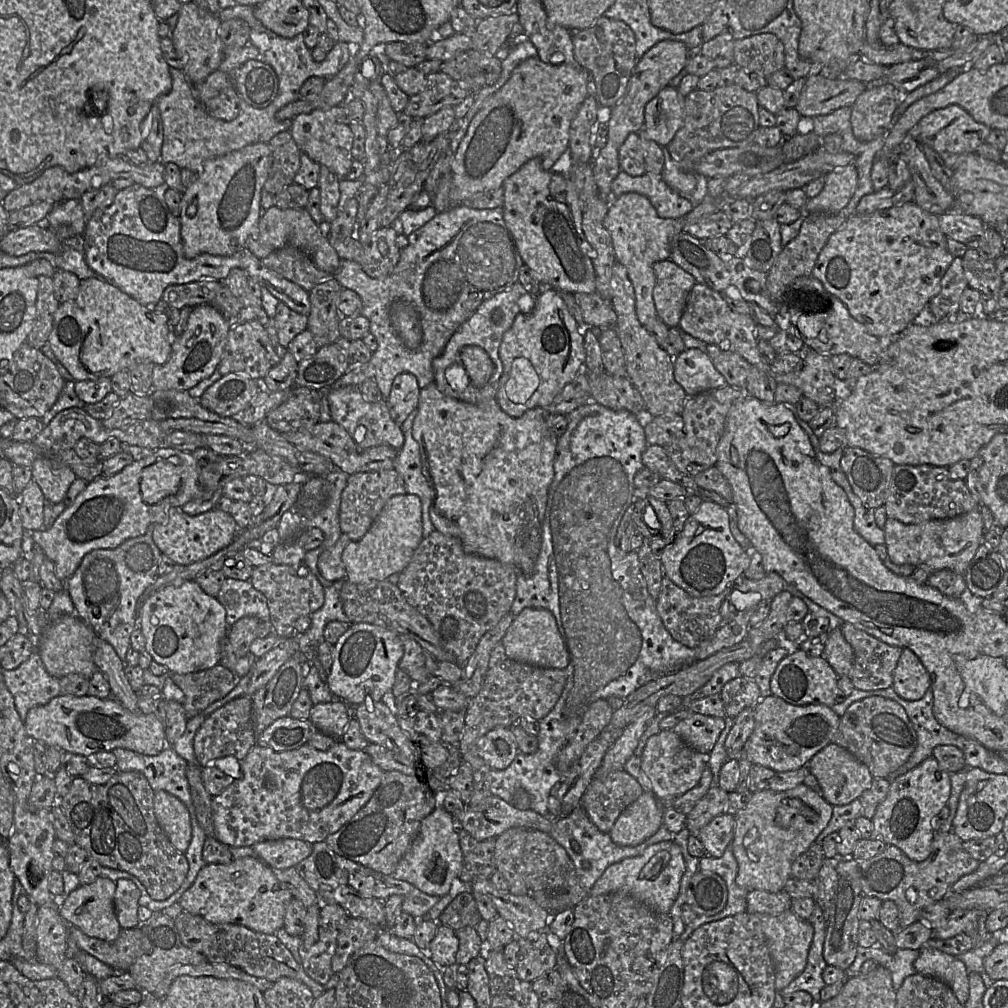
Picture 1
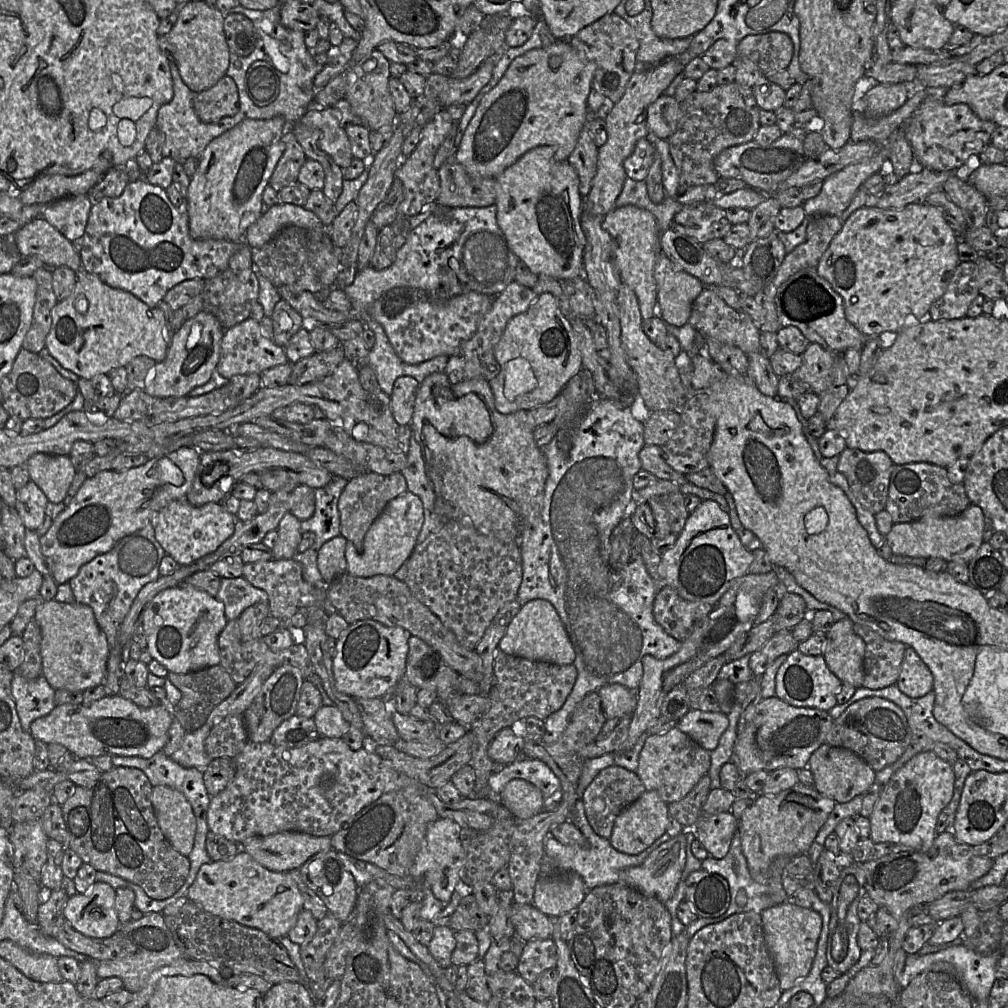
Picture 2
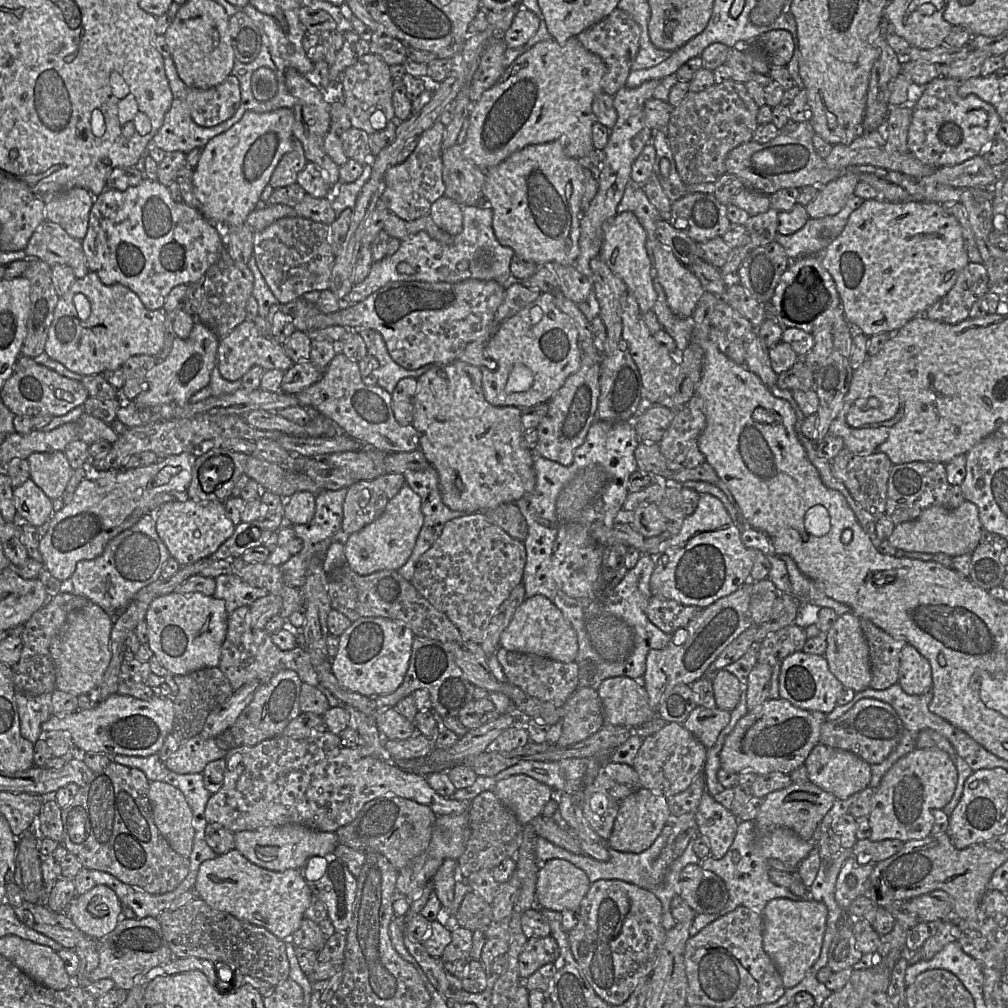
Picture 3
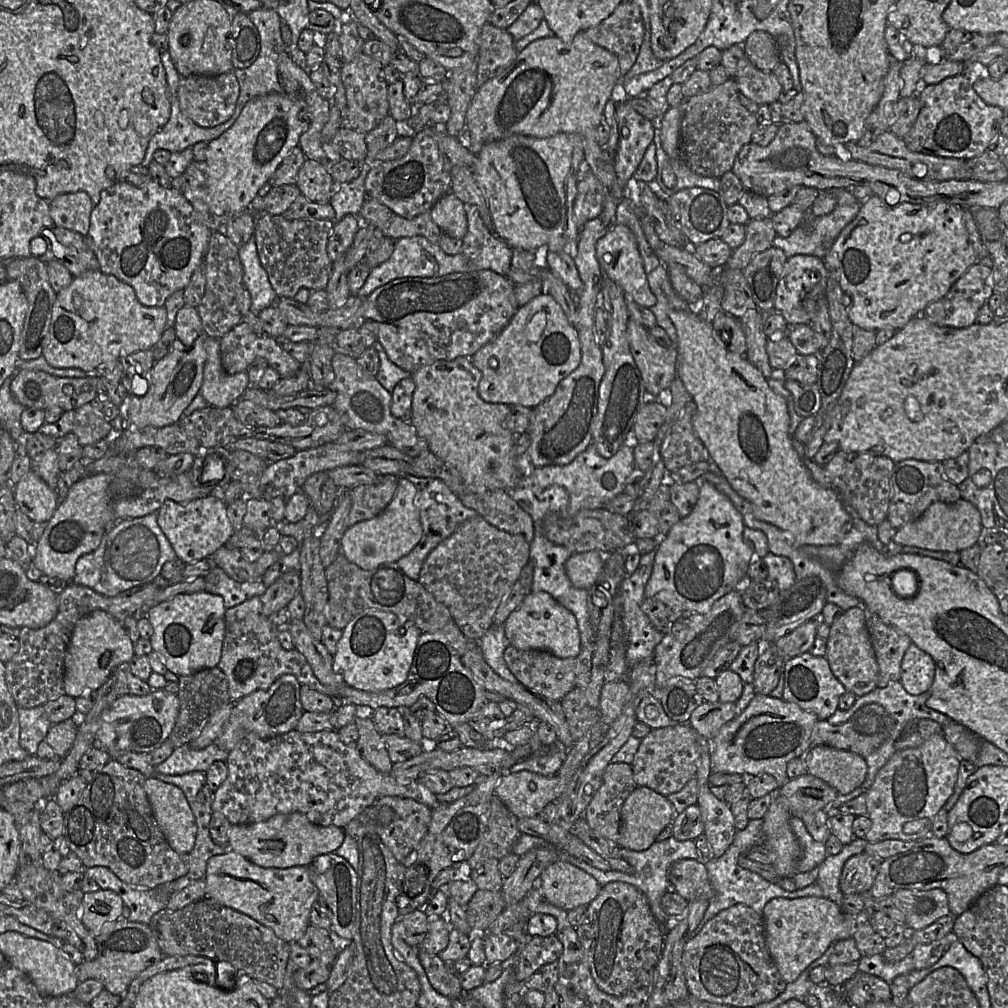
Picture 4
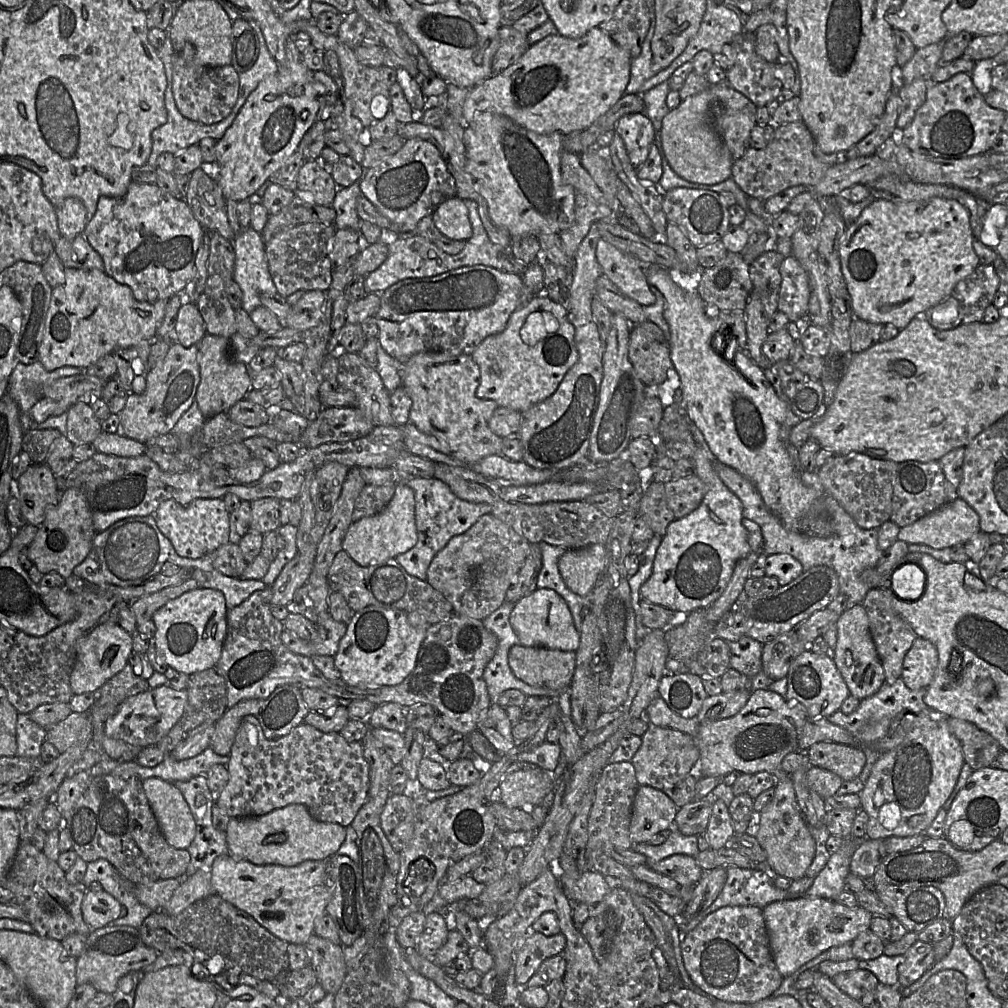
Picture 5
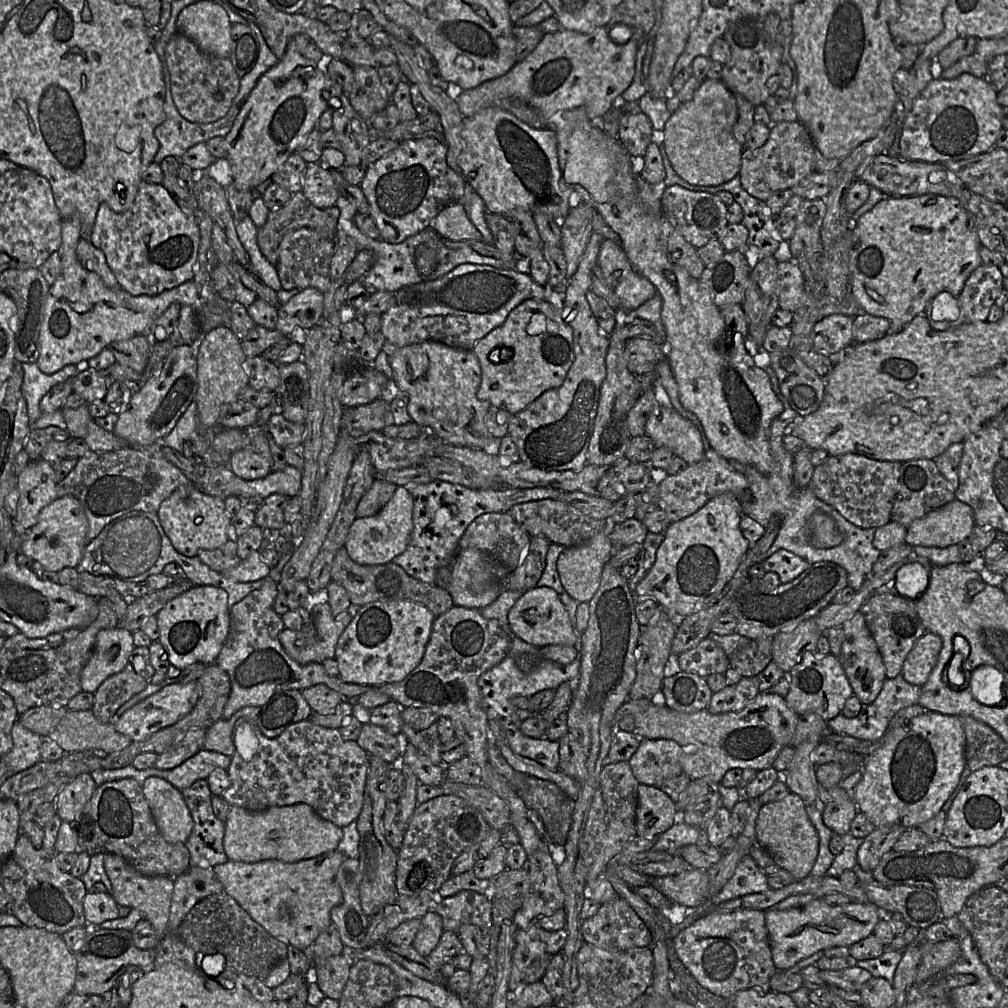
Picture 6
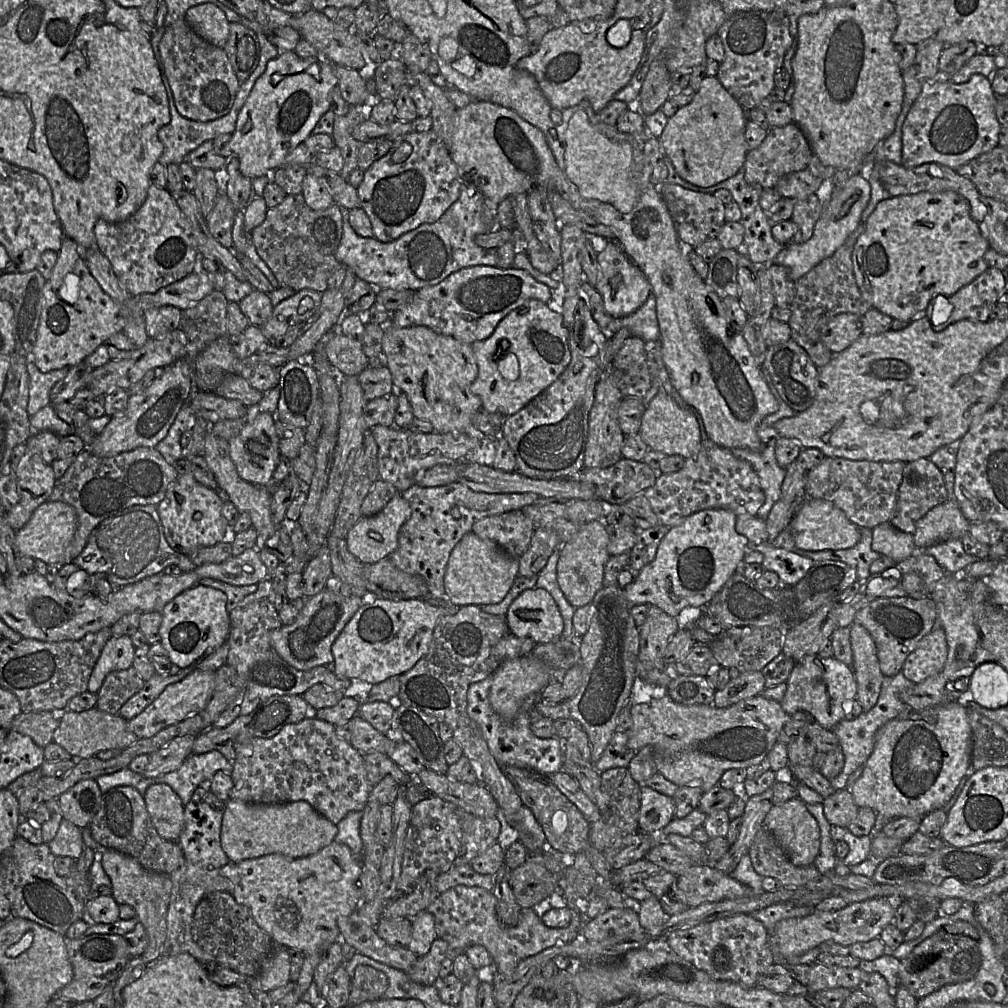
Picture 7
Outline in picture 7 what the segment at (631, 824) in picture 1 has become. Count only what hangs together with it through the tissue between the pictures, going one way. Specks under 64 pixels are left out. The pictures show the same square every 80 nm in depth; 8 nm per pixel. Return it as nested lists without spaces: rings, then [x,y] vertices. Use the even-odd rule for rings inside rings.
[[[647,786],[640,787],[640,794],[639,831],[658,835],[675,818],[674,799]]]

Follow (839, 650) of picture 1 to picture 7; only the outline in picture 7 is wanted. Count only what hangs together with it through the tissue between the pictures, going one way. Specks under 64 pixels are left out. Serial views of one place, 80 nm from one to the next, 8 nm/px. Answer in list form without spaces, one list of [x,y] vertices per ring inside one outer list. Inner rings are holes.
[[[856,622],[849,628],[853,652],[852,670],[857,683],[856,699],[861,703],[863,712],[867,712],[878,700],[884,675],[875,643],[867,629]]]

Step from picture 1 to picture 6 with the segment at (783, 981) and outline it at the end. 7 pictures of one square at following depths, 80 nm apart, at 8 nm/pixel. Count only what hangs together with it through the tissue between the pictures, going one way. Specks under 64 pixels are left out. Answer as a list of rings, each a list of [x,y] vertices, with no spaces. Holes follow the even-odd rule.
[[[814,898],[800,908],[787,910],[769,909],[765,912],[765,923],[776,970],[787,970],[800,960],[827,948],[846,946],[873,934],[875,925],[884,915],[873,903],[851,901],[844,905],[829,905],[823,898]]]

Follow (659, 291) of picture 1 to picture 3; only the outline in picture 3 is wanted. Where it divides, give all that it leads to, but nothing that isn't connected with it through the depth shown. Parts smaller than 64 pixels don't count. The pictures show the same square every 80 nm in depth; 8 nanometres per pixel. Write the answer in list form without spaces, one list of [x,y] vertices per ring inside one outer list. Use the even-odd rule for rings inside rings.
[[[659,241],[653,252],[654,273],[664,290],[670,310],[677,317],[691,317],[705,293],[699,279]]]

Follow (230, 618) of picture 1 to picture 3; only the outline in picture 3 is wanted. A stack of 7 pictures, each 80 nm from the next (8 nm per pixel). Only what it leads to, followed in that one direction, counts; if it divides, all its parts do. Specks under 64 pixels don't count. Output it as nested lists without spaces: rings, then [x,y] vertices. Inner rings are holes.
[[[223,574],[215,578],[214,597],[225,601],[228,614],[241,606],[250,606],[255,600],[265,597],[269,591],[251,586],[234,574]]]

